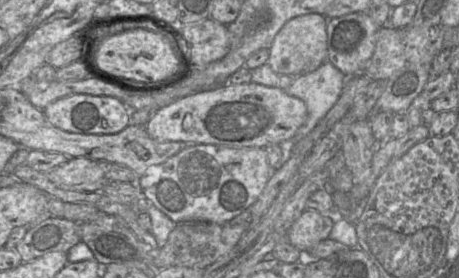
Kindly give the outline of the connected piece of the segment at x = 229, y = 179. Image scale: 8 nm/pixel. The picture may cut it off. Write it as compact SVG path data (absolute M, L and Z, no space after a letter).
M212 144L189 146L165 162L150 166L137 186L145 198L175 222L204 221L218 224L229 223L233 218L252 206L274 173L263 148L231 148Z

